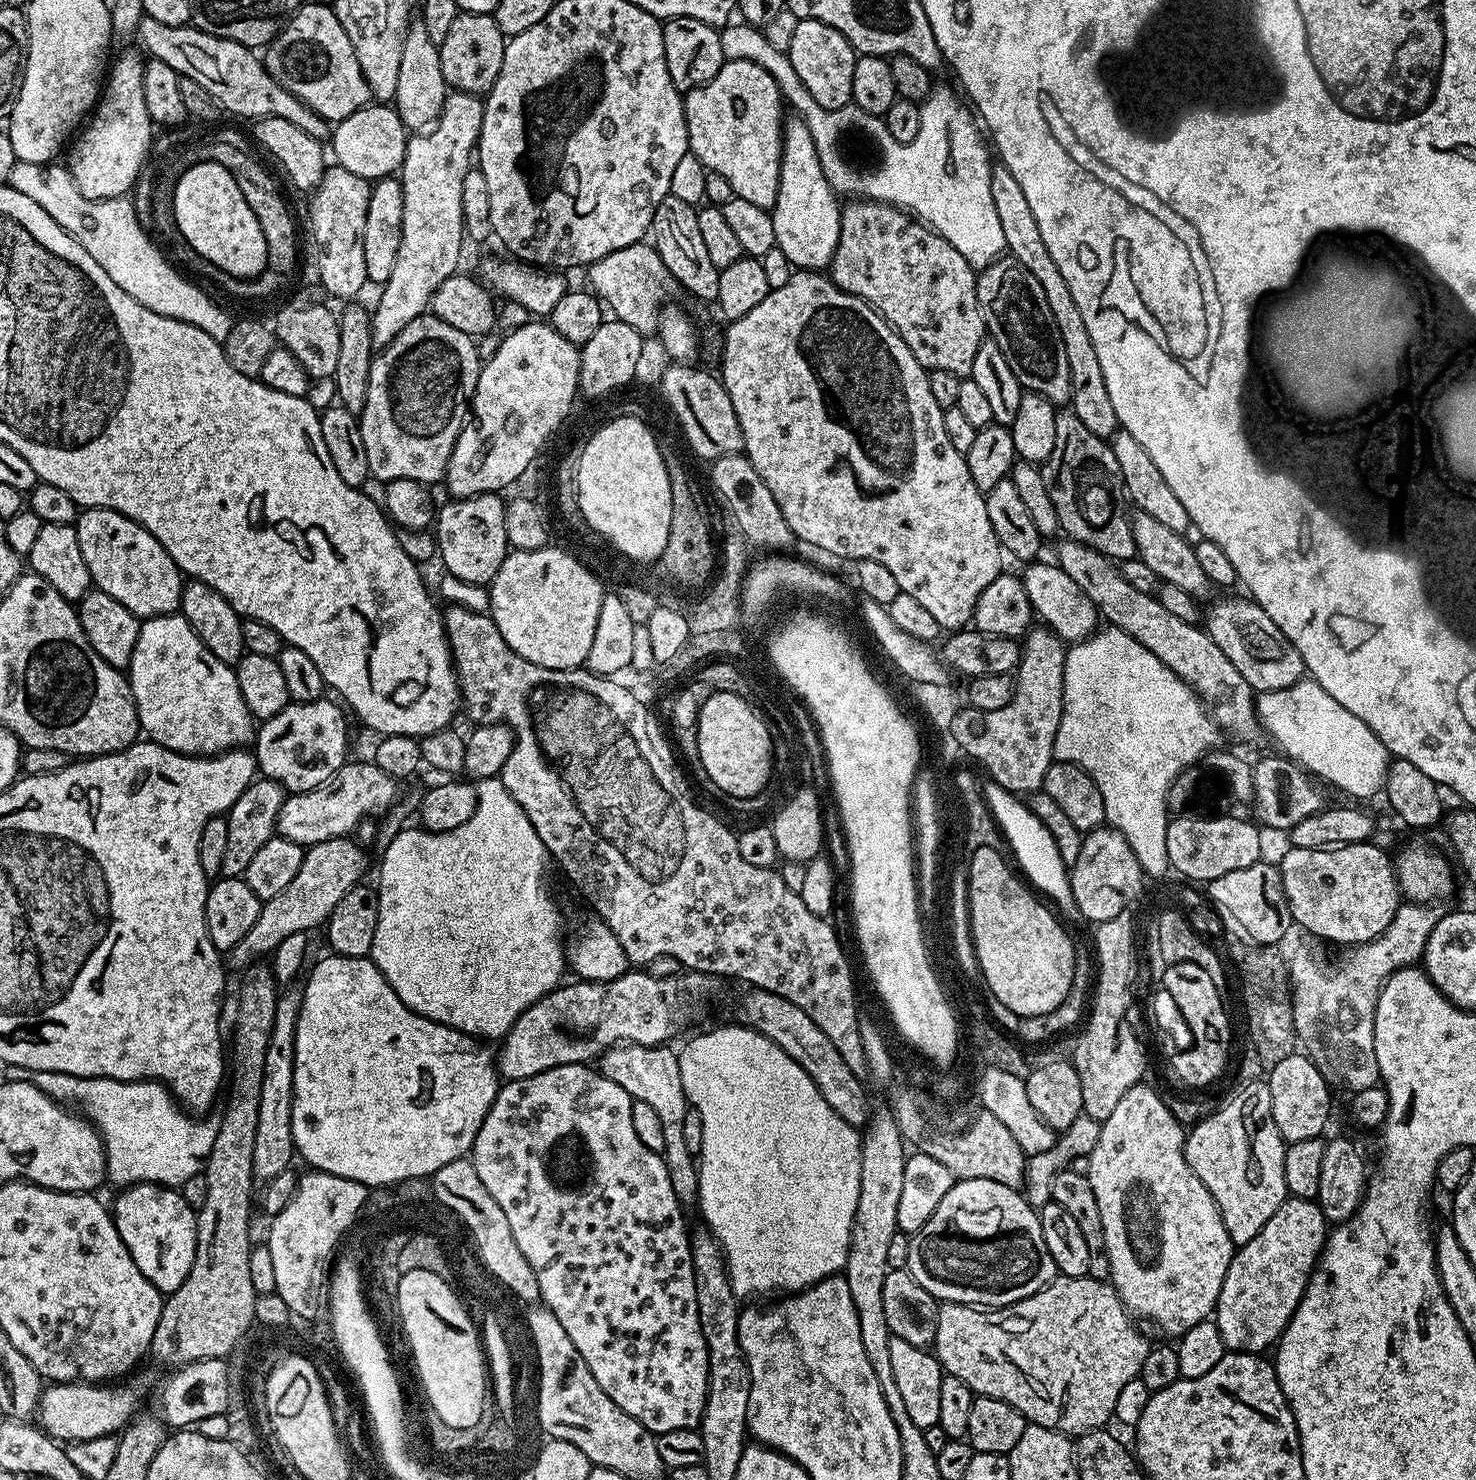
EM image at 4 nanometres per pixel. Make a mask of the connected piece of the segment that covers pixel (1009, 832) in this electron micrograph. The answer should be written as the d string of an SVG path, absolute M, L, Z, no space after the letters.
M988 780L985 781L985 785L984 783L981 785L980 790L993 821L1000 829L1005 843L1008 842L1012 848L1017 860L1015 860L1015 863L1018 866L1020 864L1023 870L1021 870L1021 873L1027 878L1027 881L1039 893L1042 893L1045 897L1050 896L1056 902L1055 907L1065 921L1079 921L1081 915L1077 909L1077 902L1074 900L1067 865L1064 865L1060 859L1057 844L1050 832L1046 830L1046 826L1043 826L1042 822L1034 817L1033 812L1019 797L1007 792L1000 784Z

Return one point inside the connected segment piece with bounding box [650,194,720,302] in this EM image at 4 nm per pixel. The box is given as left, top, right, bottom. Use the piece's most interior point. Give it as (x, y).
(679, 243)

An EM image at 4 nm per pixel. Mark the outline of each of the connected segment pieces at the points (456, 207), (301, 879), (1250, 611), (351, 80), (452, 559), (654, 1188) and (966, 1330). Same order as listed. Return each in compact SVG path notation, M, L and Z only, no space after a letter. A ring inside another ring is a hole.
M449 91L444 100L444 113L423 134L416 134L406 146L406 158L398 179L402 186L402 246L398 246L398 259L394 262L394 274L379 289L380 301L371 309L372 343L377 349L385 348L414 318L429 311L432 295L446 282L446 278L457 275L460 251L466 245L464 219L462 218L462 178L466 178L474 164L474 149L480 138L480 127L484 117L484 100L469 92Z
M343 836L307 845L302 866L298 866L298 874L294 874L290 886L286 886L282 894L274 894L274 898L261 903L258 922L254 922L254 926L250 926L250 931L246 933L246 938L242 938L242 942L238 942L227 953L227 963L232 963L239 970L247 970L274 951L282 938L299 932L311 933L312 928L319 924L321 927L334 906L338 906L348 891L363 881L360 879L368 868L367 854L356 840Z
M1236 594L1225 595L1228 596L1225 600L1213 599L1207 605L1209 608L1203 609L1202 627L1210 638L1214 638L1214 646L1218 646L1218 650L1222 650L1222 654L1226 654L1226 658L1230 658L1230 662L1234 662L1234 670L1238 670L1238 674L1242 674L1242 678L1246 678L1246 682L1252 687L1253 692L1259 694L1282 690L1305 679L1306 669L1302 654L1298 654L1298 650L1285 638L1282 630L1278 630L1278 626L1274 626L1274 622L1270 622L1268 615L1251 599L1239 600L1238 597L1232 595Z
M301 3L300 8L284 29L272 39L272 43L263 49L262 59L264 69L272 75L280 85L299 98L306 106L310 106L322 119L329 122L339 122L354 114L360 108L365 108L373 99L373 94L362 68L355 57L354 46L346 36L346 30L335 14L335 10L327 3L308 4Z
M487 492L481 496L456 498L448 503L452 504L441 503L434 517L436 548L445 570L464 584L491 585L510 551L506 538L505 497Z
M567 1064L530 1078L501 1083L500 1093L482 1122L482 1130L478 1130L474 1138L470 1159L474 1170L478 1170L478 1178L482 1178L482 1186L490 1190L490 1198L502 1206L502 1214L506 1214L506 1222L510 1222L514 1242L518 1250L526 1254L526 1262L530 1262L530 1270L534 1270L534 1278L538 1278L543 1307L549 1308L554 1318L562 1322L562 1330L570 1334L570 1342L574 1342L590 1374L594 1374L594 1382L598 1382L605 1394L619 1408L626 1410L630 1418L638 1418L638 1422L654 1434L675 1428L699 1429L708 1393L708 1355L706 1338L702 1338L702 1326L698 1322L690 1228L684 1225L685 1209L674 1194L674 1186L670 1186L670 1174L663 1155L642 1146L642 1138L638 1138L634 1130L634 1118L630 1118L632 1102L632 1097L618 1086L618 1082L606 1078L603 1072L588 1064Z
M1057 1275L1030 1298L1002 1308L981 1310L966 1304L941 1303L936 1314L934 1355L947 1375L962 1378L975 1395L998 1398L1014 1406L1028 1424L1079 1438L1083 1432L1104 1428L1107 1420L1115 1417L1118 1394L1122 1394L1126 1382L1139 1377L1150 1342L1132 1323L1133 1317L1111 1283L1089 1275Z

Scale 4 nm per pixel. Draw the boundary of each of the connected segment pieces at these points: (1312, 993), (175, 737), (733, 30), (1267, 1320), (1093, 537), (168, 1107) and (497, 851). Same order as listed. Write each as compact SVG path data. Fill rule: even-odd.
M1402 902L1386 930L1368 944L1357 944L1341 958L1340 964L1327 964L1310 949L1290 956L1292 1013L1297 1041L1313 1063L1325 1074L1337 1076L1349 1093L1380 1084L1378 1054L1374 1054L1374 1014L1380 985L1399 968L1415 965L1446 908L1443 903Z
M150 616L141 623L138 642L134 642L134 654L128 663L126 675L134 694L140 727L151 743L161 744L163 748L180 752L184 756L209 758L253 743L254 718L246 702L242 702L242 690L238 690L238 678L233 665L223 664L214 658L214 654L206 650L184 616Z
M729 22L719 29L719 34L725 60L749 60L762 66L762 70L766 70L766 74L770 74L770 78L774 78L774 82L779 86L781 97L787 103L789 100L800 111L797 113L804 119L806 126L810 126L814 146L818 146L818 162L822 162L826 182L832 184L833 192L843 194L843 192L860 191L856 193L861 197L880 200L883 204L895 204L896 207L904 209L919 220L921 224L931 228L942 238L946 238L946 242L950 242L950 246L954 246L954 250L958 250L958 254L962 254L966 262L970 262L977 270L992 263L1005 251L1002 226L998 223L998 210L994 210L994 198L990 194L994 160L990 155L989 145L986 140L984 145L984 140L980 137L981 125L973 109L963 99L960 101L950 89L933 87L931 94L922 101L920 104L922 130L918 130L918 138L914 138L914 142L900 144L892 139L890 130L886 130L884 144L880 144L880 148L884 148L884 168L880 168L880 176L859 176L858 172L852 172L852 168L844 164L844 156L840 156L840 132L844 132L844 124L848 124L848 128L852 128L852 124L868 124L866 110L852 104L842 106L838 110L826 110L826 106L818 106L818 102L814 102L814 98L810 95L810 90L802 86L802 78L794 74L794 66L790 62L788 53L777 50L770 42L770 38L766 38L764 31L754 27L753 24Z
M1293 1196L1284 1199L1250 1242L1233 1251L1214 1309L1225 1349L1260 1354L1279 1341L1312 1277L1329 1231L1330 1224L1316 1200Z
M1070 410L1057 411L1056 417L1054 418L1054 450L1050 450L1050 458L1044 460L1044 463L1040 468L1040 473L1042 474L1042 482L1046 482L1046 494L1050 494L1050 502L1054 502L1054 510L1058 510L1060 532L1063 533L1067 539L1082 542L1086 546L1098 550L1102 555L1108 557L1108 559L1113 562L1130 560L1136 556L1136 543L1134 542L1134 534L1132 533L1132 523L1126 515L1126 512L1124 516L1126 493L1124 491L1122 470L1118 470L1118 458L1114 458L1114 450L1112 449L1111 443L1102 438L1098 438L1098 434L1093 434L1092 431L1086 430L1086 426L1079 420L1078 414L1074 414Z
M11 1066L3 1071L5 1081L28 1079L56 1103L86 1114L104 1142L107 1179L119 1186L163 1184L165 1188L179 1189L188 1178L203 1173L208 1163L219 1123L215 1119L208 1120L212 1118L193 1118L180 1107L176 1097L155 1080L125 1082L50 1070L31 1072L28 1068Z
M499 778L481 780L475 785L475 790L474 814L470 814L470 822L462 822L458 830L429 832L420 826L408 826L383 849L384 861L380 864L380 888L378 887L382 913L382 944L384 940L382 971L386 982L390 982L398 998L402 998L402 1002L411 1012L445 1024L448 1028L456 1028L467 1036L499 1041L531 1004L536 1004L543 996L561 987L560 975L564 968L566 972L566 944L563 939L560 941L560 908L544 885L544 871L548 864L550 865L550 857L544 849L542 838L538 838L534 826L530 826L530 818L526 818L522 806L514 802L514 798Z

